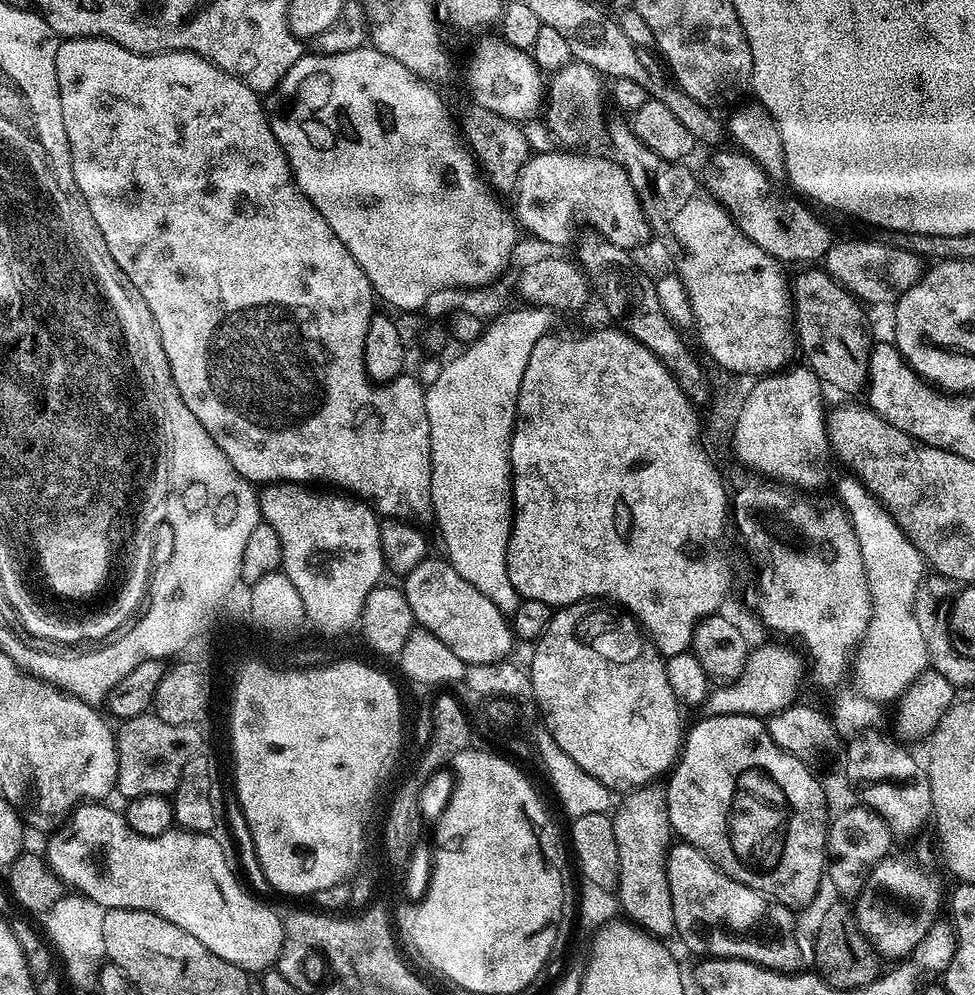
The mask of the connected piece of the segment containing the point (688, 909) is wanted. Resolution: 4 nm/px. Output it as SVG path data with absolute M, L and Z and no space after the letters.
M676 842L668 849L668 861L666 862L666 878L670 882L670 902L674 902L674 922L676 923L675 935L680 936L680 940L692 952L697 952L697 957L711 958L713 956L725 956L731 960L749 960L755 964L761 964L763 968L775 968L777 971L788 972L800 970L805 967L804 964L804 944L800 941L800 932L796 929L797 913L791 908L787 908L784 904L779 904L770 896L763 896L758 890L754 890L750 886L746 886L742 882L738 882L734 878L730 878L726 873L718 867L714 861L709 858L700 849L694 845L685 842Z

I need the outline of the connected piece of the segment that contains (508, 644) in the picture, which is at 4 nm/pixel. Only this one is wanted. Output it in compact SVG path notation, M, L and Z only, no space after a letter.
M429 558L403 577L402 587L406 602L414 614L416 624L424 628L434 638L446 642L458 658L469 664L489 664L507 660L514 652L514 637L509 617L498 606L476 590L447 559Z

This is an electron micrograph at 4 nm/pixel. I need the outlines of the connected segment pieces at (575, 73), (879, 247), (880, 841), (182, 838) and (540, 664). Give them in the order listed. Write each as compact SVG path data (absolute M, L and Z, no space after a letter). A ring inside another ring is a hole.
M573 62L551 73L546 84L542 120L552 139L564 150L592 150L604 136L604 80L600 69Z
M837 239L829 246L828 253L823 258L822 267L847 292L851 292L865 305L888 304L892 306L902 298L902 294L906 294L906 290L910 290L910 286L914 286L920 280L922 260L914 253L896 249L883 239L880 240Z
M855 806L848 808L840 817L833 819L828 828L828 840L826 852L830 857L826 872L831 878L832 884L844 896L859 897L864 890L864 882L867 880L872 868L885 856L893 851L892 839L894 833L888 827L887 821L873 808Z
M85 802L72 809L70 815L51 833L52 836L48 840L48 852L46 851L46 864L47 867L55 873L57 879L68 884L69 889L75 890L79 895L90 898L94 902L98 902L105 910L109 908L133 908L134 910L150 911L156 915L160 915L162 918L166 918L167 922L172 922L182 930L186 930L188 934L197 935L205 934L204 932L224 932L220 936L220 940L211 940L210 938L204 940L204 944L207 950L212 951L218 956L218 958L224 959L228 963L233 963L234 966L243 968L249 974L260 974L267 969L271 969L277 958L280 957L280 951L282 950L282 942L285 940L284 935L284 922L281 913L276 913L274 909L268 904L263 904L263 899L257 898L245 885L242 883L241 877L236 877L236 872L232 869L232 864L228 861L228 856L224 853L224 848L215 839L215 835L206 832L186 832L183 830L173 830L166 834L158 834L154 838L146 838L142 834L138 834L134 830L130 830L127 826L116 828L116 820L118 824L118 812L112 808L107 808L107 803L104 802ZM124 867L126 871L132 872L132 880L136 884L140 884L140 888L123 888L122 885L116 884L116 868Z
M581 602L578 604L569 604L559 610L553 611L550 626L541 634L539 640L535 641L536 649L534 658L530 665L530 675L532 677L532 694L539 711L545 712L546 723L551 729L555 742L570 756L574 762L586 773L593 775L598 782L611 789L616 794L627 794L633 790L639 790L645 786L651 785L660 775L671 773L675 763L680 759L680 750L684 747L684 738L686 735L686 723L680 717L682 705L677 700L674 690L670 690L670 678L666 678L665 657L660 655L658 649L653 652L646 650L644 643L650 638L642 638L644 633L639 620L631 612L621 610L616 606L609 606L604 602Z

